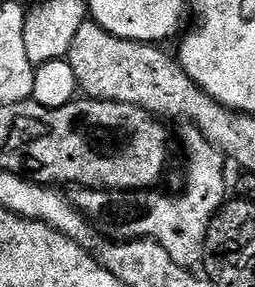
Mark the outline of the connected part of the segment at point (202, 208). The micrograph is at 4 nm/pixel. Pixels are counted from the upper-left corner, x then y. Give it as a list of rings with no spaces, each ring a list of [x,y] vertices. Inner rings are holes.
[[[188,125],[186,129],[183,150],[187,153],[187,187],[183,194],[174,198],[171,194],[156,192],[80,189],[73,202],[96,227],[104,231],[107,229],[111,233],[108,235],[119,240],[149,238],[159,242],[178,266],[195,268],[203,261],[203,241],[207,228],[214,214],[223,207],[229,186],[223,183],[223,153],[216,146],[209,145],[196,126]]]

